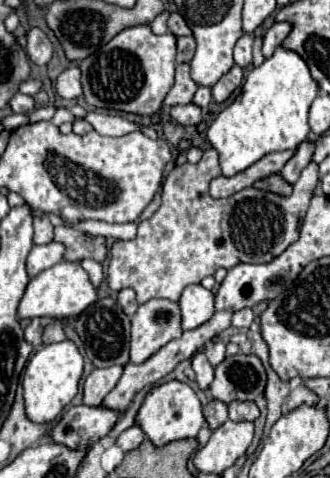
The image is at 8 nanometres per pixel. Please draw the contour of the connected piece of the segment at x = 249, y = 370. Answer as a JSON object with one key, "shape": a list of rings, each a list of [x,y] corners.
{"shape":[[[232,355],[226,357],[214,369],[214,381],[208,387],[212,399],[222,403],[254,401],[266,387],[266,373],[262,361],[256,355]]]}

